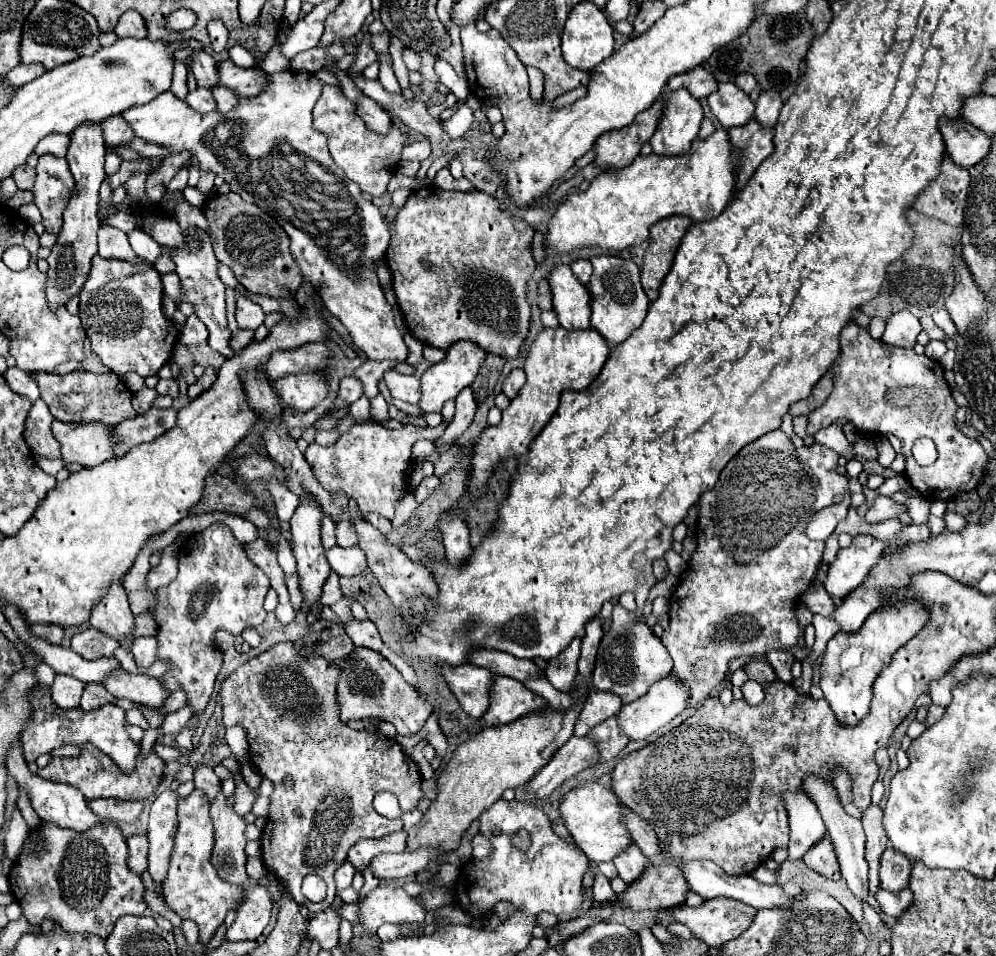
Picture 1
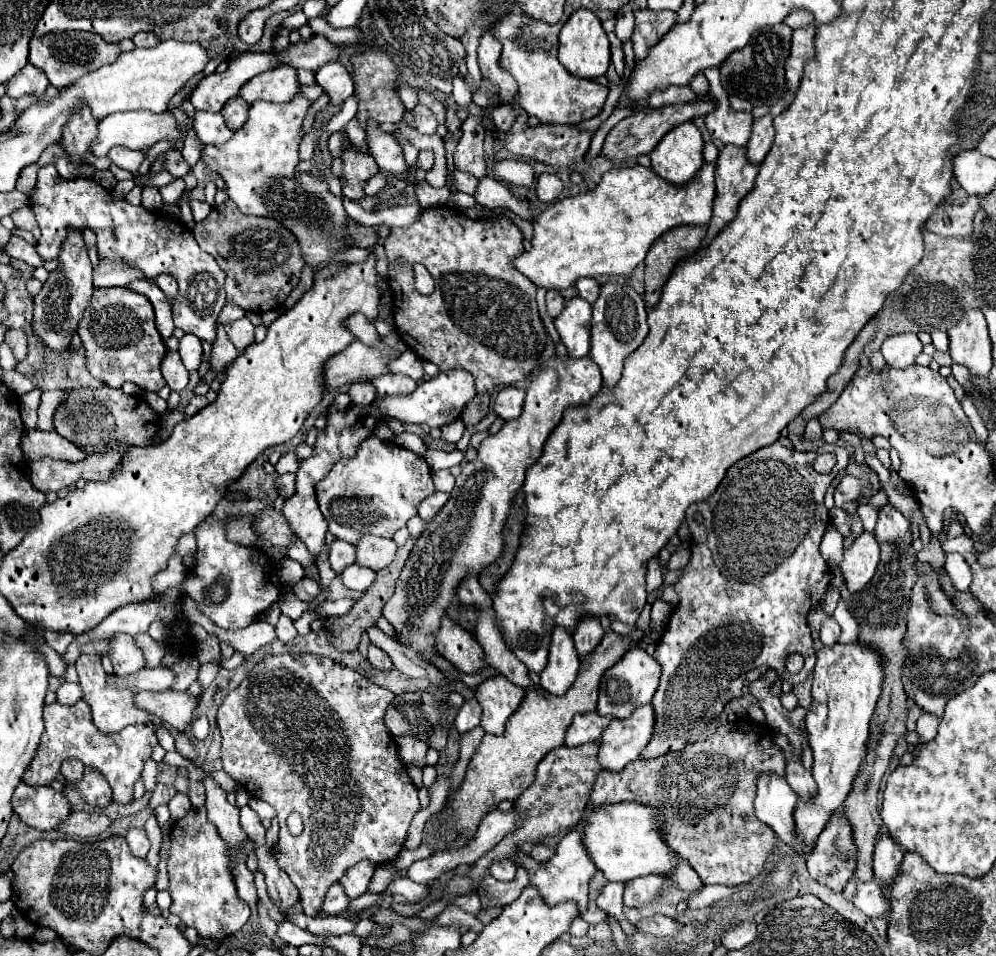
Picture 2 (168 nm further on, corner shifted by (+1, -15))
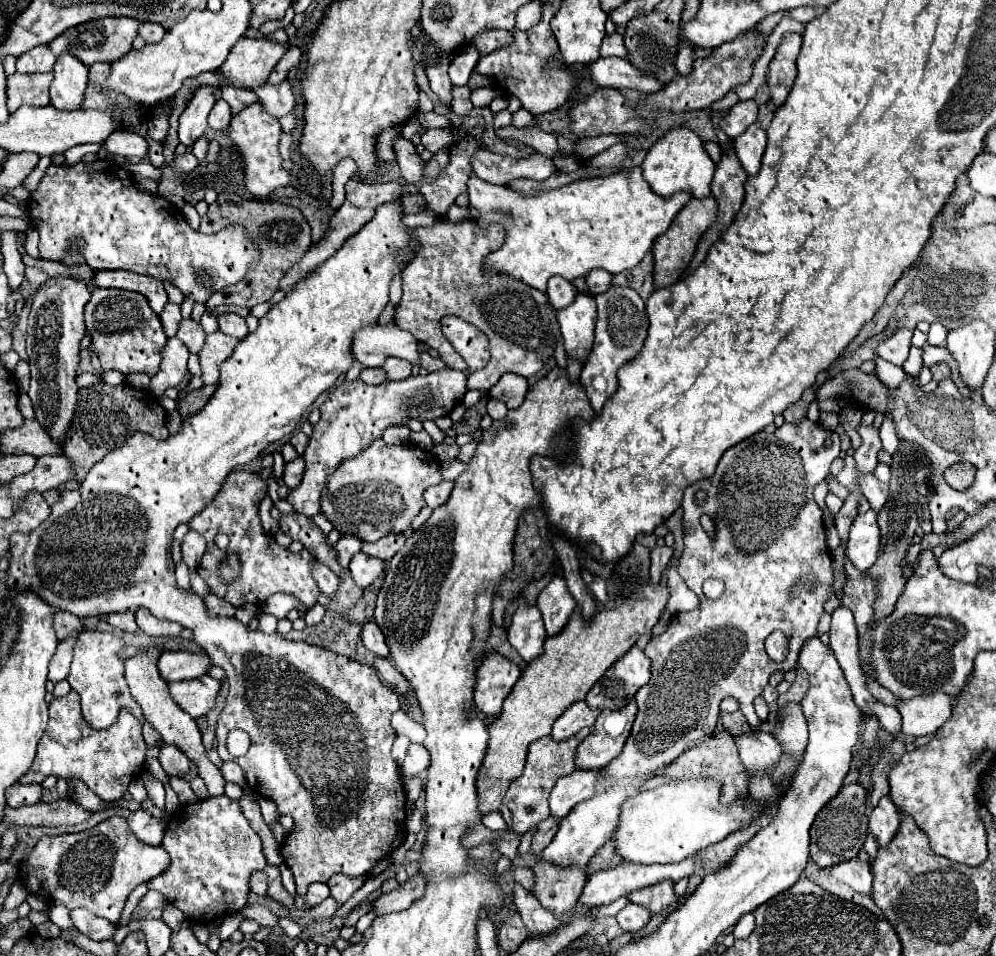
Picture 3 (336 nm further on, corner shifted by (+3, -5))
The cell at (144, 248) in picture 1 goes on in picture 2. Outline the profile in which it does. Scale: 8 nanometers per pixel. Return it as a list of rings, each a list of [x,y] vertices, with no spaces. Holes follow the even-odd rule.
[[[158,275],[158,277],[156,277],[156,285],[164,291],[164,295],[166,295],[168,299],[174,299],[176,293],[178,293],[176,281],[174,281],[170,275]]]

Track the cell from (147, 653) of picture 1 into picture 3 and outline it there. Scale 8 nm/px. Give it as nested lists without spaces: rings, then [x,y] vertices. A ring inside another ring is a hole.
[[[126,611],[126,613],[110,613],[108,615],[108,623],[118,627],[120,631],[126,631],[126,633],[136,633],[140,631],[138,625],[136,625],[136,619],[134,619],[134,613],[132,611]]]

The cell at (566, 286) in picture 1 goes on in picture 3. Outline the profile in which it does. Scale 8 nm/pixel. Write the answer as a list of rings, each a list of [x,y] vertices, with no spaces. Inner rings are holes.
[[[578,295],[568,307],[556,311],[566,353],[578,361],[586,361],[594,343],[596,303],[590,295]]]

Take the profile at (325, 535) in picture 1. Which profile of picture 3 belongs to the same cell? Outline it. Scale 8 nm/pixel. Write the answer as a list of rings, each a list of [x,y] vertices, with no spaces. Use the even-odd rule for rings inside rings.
[[[342,535],[342,537],[338,539],[338,543],[334,545],[334,553],[336,553],[336,557],[338,557],[338,563],[340,563],[344,569],[348,567],[352,555],[360,551],[360,545],[362,545],[362,541],[356,539],[354,535]]]

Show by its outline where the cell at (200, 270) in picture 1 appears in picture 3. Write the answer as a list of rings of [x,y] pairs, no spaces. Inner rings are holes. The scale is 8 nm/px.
[[[96,161],[96,163],[76,163],[72,167],[58,167],[50,165],[46,169],[44,179],[40,181],[38,189],[30,195],[30,219],[34,227],[40,229],[40,257],[48,261],[58,261],[64,251],[68,251],[68,241],[72,237],[84,237],[86,247],[80,249],[86,263],[94,271],[102,269],[126,269],[142,275],[152,275],[160,281],[170,279],[186,299],[192,299],[194,303],[206,303],[216,291],[224,289],[226,285],[232,285],[244,277],[250,263],[256,261],[260,251],[256,245],[252,245],[252,239],[248,233],[236,225],[230,225],[222,229],[216,235],[202,235],[194,231],[182,217],[180,209],[176,205],[170,205],[168,213],[168,201],[160,195],[144,193],[136,187],[132,175],[118,163],[108,161]]]

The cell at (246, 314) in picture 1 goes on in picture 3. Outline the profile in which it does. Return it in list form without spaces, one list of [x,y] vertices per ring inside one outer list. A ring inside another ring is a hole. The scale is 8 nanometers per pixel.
[[[224,313],[218,317],[218,325],[220,325],[220,331],[226,333],[226,335],[232,335],[236,339],[244,339],[246,333],[248,333],[248,327],[246,327],[246,321],[244,317],[236,315],[236,313]]]

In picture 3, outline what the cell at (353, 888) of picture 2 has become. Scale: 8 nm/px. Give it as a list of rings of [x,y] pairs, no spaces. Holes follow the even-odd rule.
[[[336,873],[330,877],[328,885],[330,885],[330,891],[332,891],[332,897],[338,901],[338,903],[346,903],[354,891],[358,891],[362,885],[366,883],[366,875],[360,875],[360,877],[350,877],[350,875],[344,875],[344,873]]]

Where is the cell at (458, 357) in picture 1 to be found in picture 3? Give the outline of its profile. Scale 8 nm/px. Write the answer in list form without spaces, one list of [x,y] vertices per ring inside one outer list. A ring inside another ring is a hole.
[[[442,369],[428,375],[416,375],[402,381],[384,381],[382,385],[370,387],[360,379],[352,383],[338,385],[322,403],[320,407],[320,421],[314,425],[314,433],[302,453],[306,461],[302,483],[292,489],[286,501],[294,507],[296,513],[306,517],[314,517],[320,513],[320,493],[324,489],[326,477],[336,471],[340,461],[354,457],[362,447],[370,445],[372,439],[380,437],[388,425],[404,423],[408,417],[436,419],[448,415],[464,397],[466,389],[466,375],[464,371],[456,369]]]

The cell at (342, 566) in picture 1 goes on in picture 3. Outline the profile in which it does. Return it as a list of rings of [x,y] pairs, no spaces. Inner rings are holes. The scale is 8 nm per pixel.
[[[356,553],[348,565],[352,579],[356,581],[356,585],[360,587],[368,587],[370,583],[374,583],[378,579],[378,575],[386,569],[386,563],[376,559],[376,557],[368,557],[364,553]]]

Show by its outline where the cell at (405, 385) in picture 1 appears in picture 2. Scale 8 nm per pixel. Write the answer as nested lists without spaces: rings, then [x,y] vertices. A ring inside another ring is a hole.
[[[386,373],[386,375],[372,379],[372,385],[378,389],[378,393],[382,397],[386,397],[386,395],[410,395],[418,383],[414,379],[410,379],[408,375]]]

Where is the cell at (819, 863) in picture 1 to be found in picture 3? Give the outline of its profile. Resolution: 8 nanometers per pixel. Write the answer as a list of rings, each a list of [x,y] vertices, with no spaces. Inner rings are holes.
[[[846,783],[840,793],[816,815],[816,821],[810,829],[810,859],[820,867],[828,869],[842,861],[850,861],[858,857],[864,841],[866,841],[866,793],[860,783]]]

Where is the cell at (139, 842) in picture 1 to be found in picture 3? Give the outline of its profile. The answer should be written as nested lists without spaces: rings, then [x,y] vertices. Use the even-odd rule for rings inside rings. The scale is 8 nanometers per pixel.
[[[138,809],[138,811],[130,813],[128,825],[142,843],[146,843],[146,845],[160,845],[162,843],[164,825],[158,819],[154,819],[152,815],[148,815],[146,811]]]

